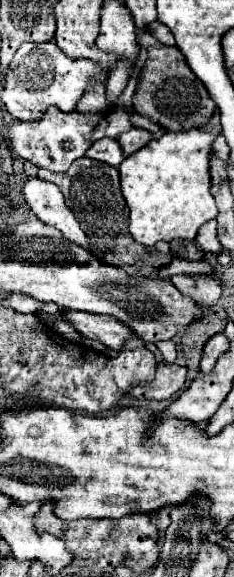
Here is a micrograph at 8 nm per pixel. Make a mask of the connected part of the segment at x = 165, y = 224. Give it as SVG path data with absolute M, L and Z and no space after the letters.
M203 130L163 134L145 148L127 156L121 166L121 192L129 206L129 232L145 246L159 240L193 240L199 226L217 216L217 206L209 192L209 158L215 136Z

